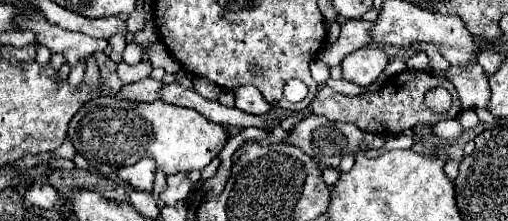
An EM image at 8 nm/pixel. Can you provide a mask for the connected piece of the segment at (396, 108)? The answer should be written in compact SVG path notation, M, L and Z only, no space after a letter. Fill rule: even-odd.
M407 69L398 76L395 75L392 79L388 79L377 94L375 92L367 92L367 94L361 94L361 96L345 96L345 94L335 92L329 86L321 86L319 92L315 94L313 102L311 102L311 112L317 114L317 116L325 116L331 122L353 122L365 132L375 132L375 120L377 120L377 122L381 122L385 126L385 130L389 134L399 134L403 130L415 128L421 123L435 125L441 120L459 116L459 112L461 112L459 98L457 98L457 106L451 106L451 110L445 112L445 114L435 114L425 105L425 94L434 87L441 86L441 88L449 90L451 94L457 94L455 86L447 78L429 75L428 73Z

